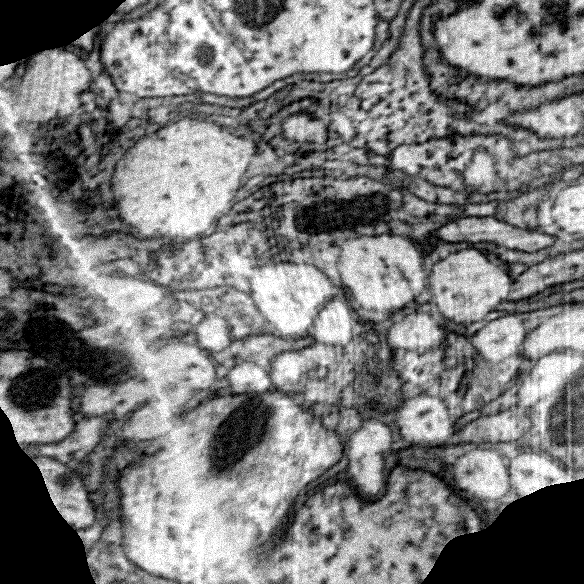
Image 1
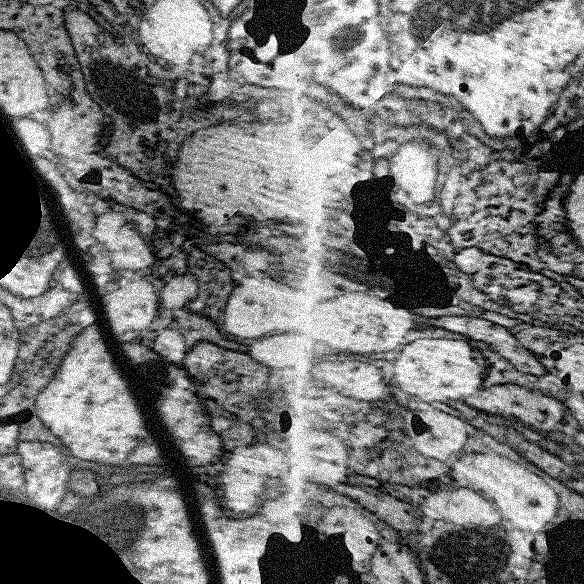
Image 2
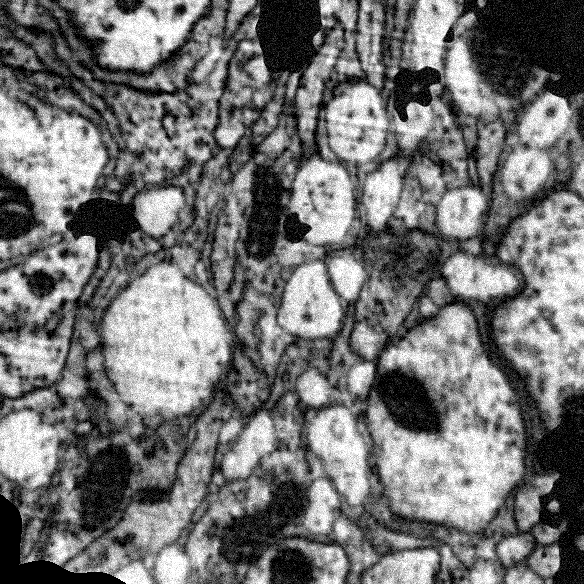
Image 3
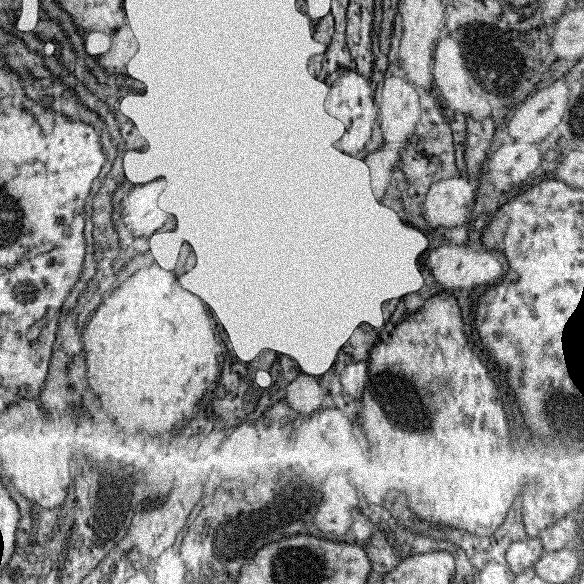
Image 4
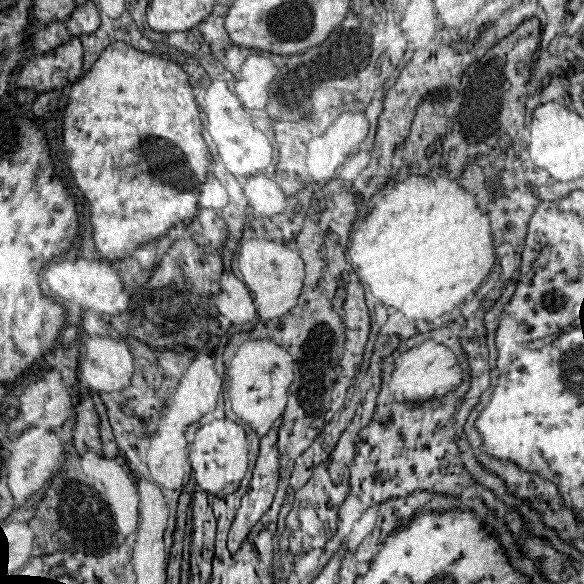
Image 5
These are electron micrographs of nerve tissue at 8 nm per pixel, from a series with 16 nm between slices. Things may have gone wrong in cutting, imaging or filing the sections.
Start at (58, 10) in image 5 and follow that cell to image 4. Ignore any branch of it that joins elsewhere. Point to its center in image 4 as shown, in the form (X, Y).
(556, 568)

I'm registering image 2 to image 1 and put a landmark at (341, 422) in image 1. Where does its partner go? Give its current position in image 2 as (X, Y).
(228, 429)

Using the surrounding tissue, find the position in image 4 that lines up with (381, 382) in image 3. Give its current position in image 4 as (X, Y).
(373, 381)

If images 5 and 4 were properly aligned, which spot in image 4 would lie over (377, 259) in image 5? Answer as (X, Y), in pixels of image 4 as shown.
(195, 348)

